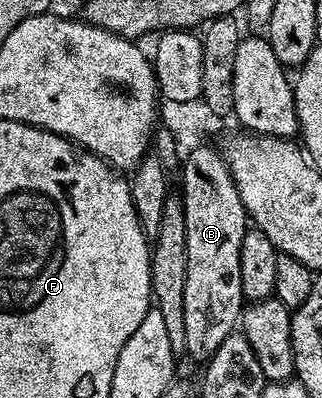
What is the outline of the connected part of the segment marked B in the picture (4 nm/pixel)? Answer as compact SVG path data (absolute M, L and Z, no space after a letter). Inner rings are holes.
M209 145L199 146L181 168L188 247L184 291L186 354L206 361L217 353L217 345L236 330L245 306L241 293L241 237L249 230L249 216L222 154L219 156Z

